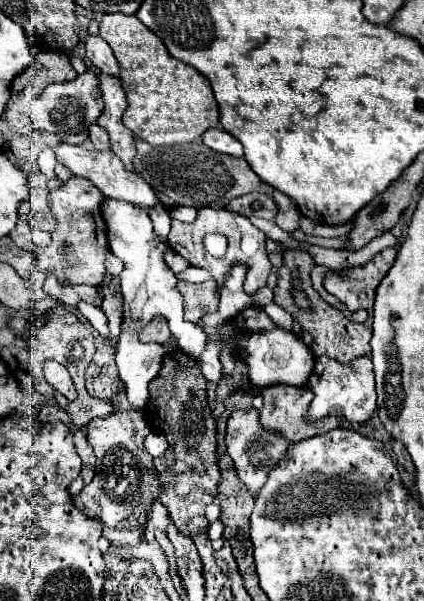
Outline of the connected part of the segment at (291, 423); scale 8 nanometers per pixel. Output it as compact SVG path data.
M274 385L274 387L264 387L262 391L262 397L264 397L264 407L260 409L260 423L266 431L270 433L278 433L282 435L288 443L298 443L298 441L304 441L308 437L314 437L314 435L322 435L330 429L336 429L342 425L342 417L322 417L318 419L316 423L306 423L304 421L304 413L306 413L306 407L308 403L312 401L312 391L308 387L286 387L286 385Z

